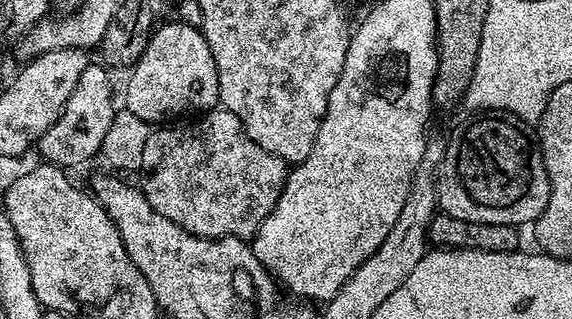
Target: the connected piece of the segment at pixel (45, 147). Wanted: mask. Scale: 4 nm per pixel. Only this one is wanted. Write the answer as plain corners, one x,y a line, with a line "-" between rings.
91,61
80,73
80,81
76,81
76,89
72,89
72,97
68,97
62,115
37,141
36,151
43,155
47,164
63,169
71,169
77,163
86,163
97,156
104,144
108,127
112,125
116,112
114,105
114,87
110,84
111,72
101,62

